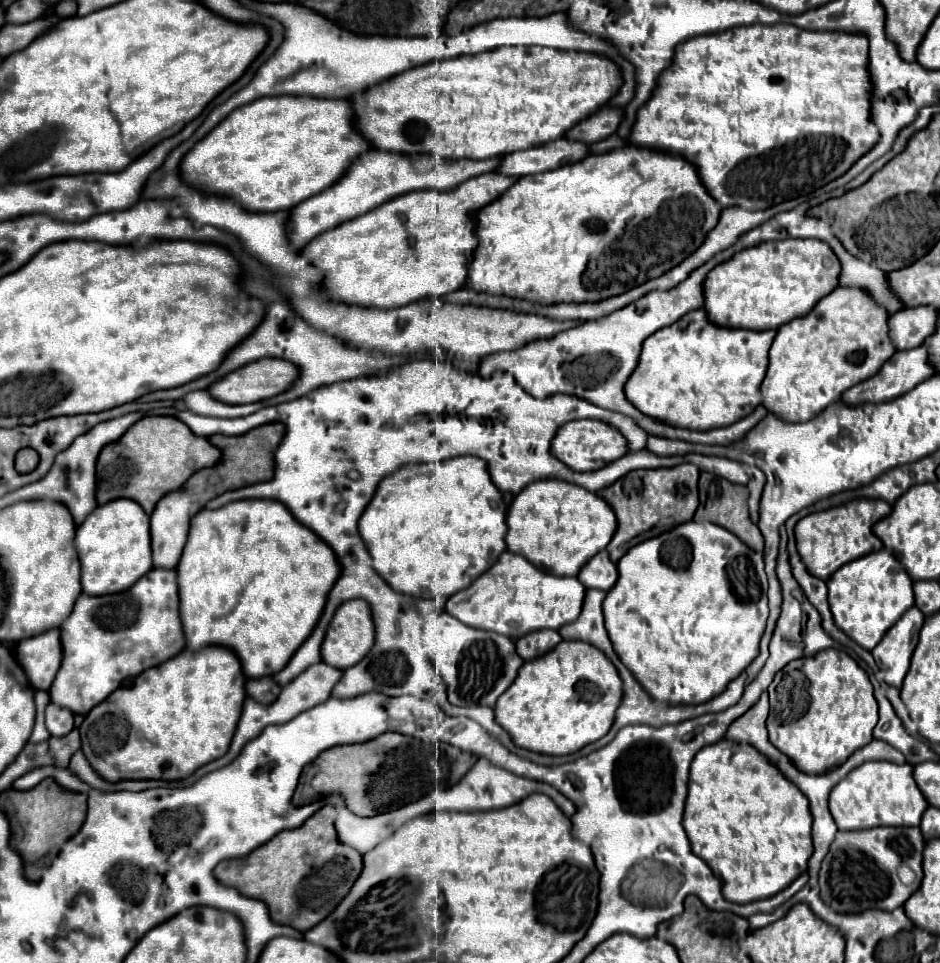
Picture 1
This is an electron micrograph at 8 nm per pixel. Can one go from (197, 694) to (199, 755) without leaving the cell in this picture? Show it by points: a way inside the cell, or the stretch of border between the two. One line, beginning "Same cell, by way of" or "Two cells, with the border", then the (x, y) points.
Same cell, by way of (209, 748)

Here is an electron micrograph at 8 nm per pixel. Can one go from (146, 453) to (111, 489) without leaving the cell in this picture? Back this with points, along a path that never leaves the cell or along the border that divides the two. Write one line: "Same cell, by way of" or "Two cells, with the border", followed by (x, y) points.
Same cell, by way of (125, 472)

